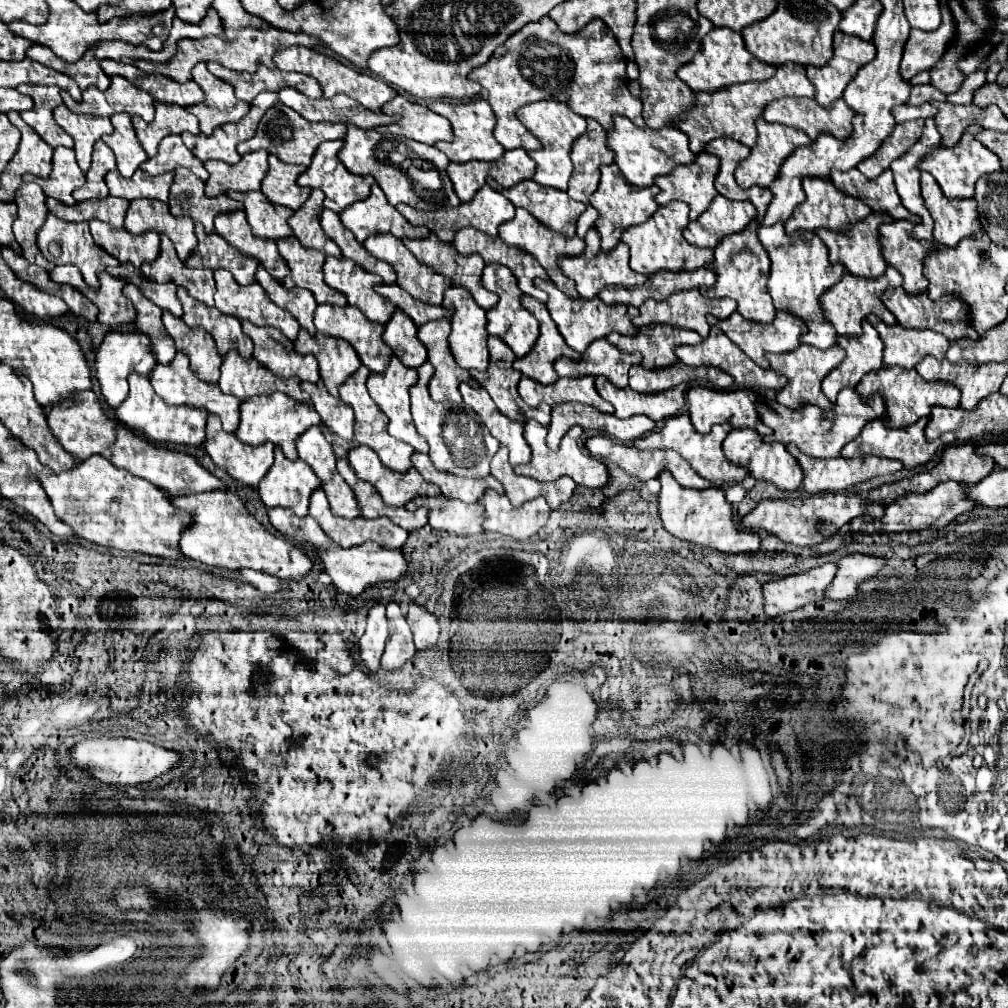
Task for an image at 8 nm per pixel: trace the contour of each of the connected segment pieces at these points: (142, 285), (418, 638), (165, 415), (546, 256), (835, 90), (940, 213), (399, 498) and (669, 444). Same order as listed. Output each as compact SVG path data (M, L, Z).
M132 272L132 276L124 276L128 282L134 282L140 292L152 300L156 306L160 306L162 310L170 310L174 316L182 316L182 306L176 298L176 284L168 282L168 284L156 284L156 282L150 282L146 280L142 274L136 274Z
M410 604L406 618L412 628L416 648L418 650L432 648L438 640L438 634L440 634L438 618L432 612L428 612L424 606L418 606L418 604Z
M132 374L130 376L130 394L128 398L116 408L116 418L128 424L132 430L142 432L146 438L154 442L172 442L184 446L200 446L204 440L206 428L206 410L190 408L190 406L168 406L160 396L154 394L148 376Z
M516 208L516 216L512 220L508 220L506 224L502 224L502 228L498 228L500 232L500 238L508 244L508 246L514 246L514 248L520 248L528 254L532 254L538 264L548 272L550 280L566 294L566 296L572 296L572 298L578 298L578 290L574 288L574 282L570 278L566 278L562 274L562 270L558 268L558 258L560 256L578 256L582 254L584 250L584 240L580 238L564 238L564 236L558 236L558 232L550 232L544 224L538 224L538 220L534 220L534 216L530 216L530 212L522 210L522 208Z
M844 32L834 34L834 56L822 68L808 66L808 80L816 88L816 102L830 106L842 98L846 86L854 80L858 70L876 56L872 42Z
M922 172L922 198L934 218L934 240L944 246L956 246L960 240L974 236L982 226L978 220L976 200L946 200L938 182Z
M356 446L348 452L350 468L358 478L370 482L388 506L404 506L414 496L438 496L440 488L432 482L426 482L416 468L410 468L406 474L396 474L386 468L378 456L368 446Z
M678 414L678 416L668 418L662 430L650 432L648 436L634 440L632 444L638 450L656 450L656 448L660 448L660 450L674 450L692 466L692 470L698 476L706 478L712 484L740 484L746 478L746 468L738 468L738 466L730 464L728 460L724 460L724 456L722 456L722 440L726 438L726 434L730 430L732 428L726 428L726 424L724 426L714 426L710 430L710 434L702 436L702 434L694 432L694 426L690 424L688 414Z

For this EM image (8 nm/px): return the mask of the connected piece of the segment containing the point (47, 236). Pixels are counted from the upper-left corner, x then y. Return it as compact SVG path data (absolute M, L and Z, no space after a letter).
M48 214L44 226L38 230L38 246L40 246L40 250L42 250L42 254L48 262L52 262L56 266L74 264L82 272L82 276L84 276L84 280L90 288L94 288L94 290L100 288L98 272L102 272L106 268L104 262L102 262L104 250L94 244L90 230L88 230L88 222L76 222L76 224L64 222L64 220L56 218L54 214Z

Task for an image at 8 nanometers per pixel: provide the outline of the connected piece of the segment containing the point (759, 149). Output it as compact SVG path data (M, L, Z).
M764 118L756 120L756 130L758 130L758 142L752 148L750 156L746 160L740 162L740 166L736 168L736 182L742 188L752 188L752 186L760 186L760 188L770 188L772 182L778 178L778 172L782 168L782 162L800 146L808 146L812 140L804 134L798 132L796 128L786 128L782 124L766 124Z

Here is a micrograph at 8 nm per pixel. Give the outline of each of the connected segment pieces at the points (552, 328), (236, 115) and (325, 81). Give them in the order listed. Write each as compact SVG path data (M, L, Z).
M522 296L522 306L536 316L536 320L540 322L540 336L532 348L532 352L528 352L522 358L514 360L514 368L518 372L522 372L524 376L530 376L542 384L552 384L558 380L558 374L554 372L552 364L554 360L566 356L566 358L576 358L582 356L580 352L572 350L564 340L562 334L558 332L554 320L550 318L546 306L530 296Z
M204 62L194 66L192 78L204 90L206 100L202 104L188 106L186 110L198 118L202 134L210 136L214 128L230 122L238 122L248 114L250 106L236 98L234 88L230 88L230 84L226 84L224 80L218 80L212 72L208 72Z
M290 46L290 48L284 48L280 52L274 54L274 64L280 68L280 70L286 70L286 72L302 72L302 74L308 74L312 78L316 78L320 84L322 84L322 90L324 90L324 96L326 98L332 98L336 94L346 94L354 100L358 100L362 106L366 106L368 110L372 112L380 112L380 108L392 100L398 92L388 86L384 80L380 78L374 78L370 74L362 74L362 72L356 72L354 68L348 68L344 64L340 64L338 60L334 58L328 58L324 54L318 54L316 50L312 48L304 48L304 46Z

